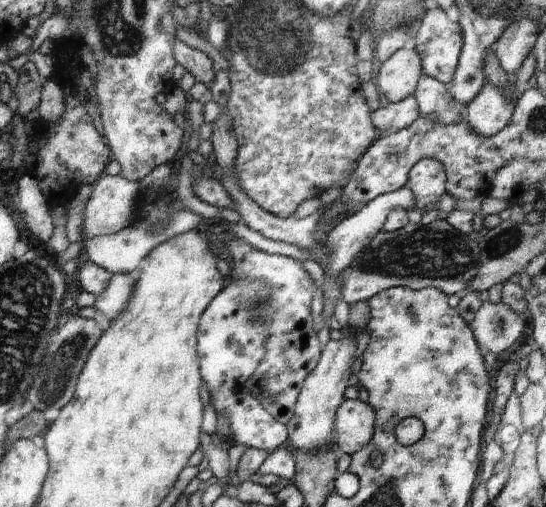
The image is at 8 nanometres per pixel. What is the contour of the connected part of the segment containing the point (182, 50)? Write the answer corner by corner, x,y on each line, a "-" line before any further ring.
181,39
177,40
173,51
176,54
177,63
194,76
195,81
200,81
207,88
211,83
214,83
217,70
213,68
213,61
205,53
189,47

